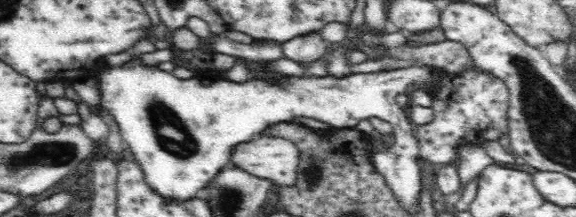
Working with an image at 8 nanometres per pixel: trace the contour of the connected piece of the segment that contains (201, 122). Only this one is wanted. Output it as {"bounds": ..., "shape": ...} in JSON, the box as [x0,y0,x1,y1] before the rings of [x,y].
{"bounds":[95,56,430,200],"shape":[[[134,56],[120,65],[107,64],[95,75],[99,89],[100,107],[106,109],[111,121],[119,126],[119,134],[126,146],[134,153],[138,165],[146,174],[146,182],[160,194],[178,200],[190,199],[208,185],[229,163],[228,155],[235,146],[259,137],[262,131],[278,123],[292,123],[294,119],[307,117],[320,123],[328,123],[334,128],[354,128],[360,121],[378,117],[383,120],[398,121],[398,115],[392,115],[392,107],[397,103],[396,95],[404,94],[410,85],[420,85],[428,79],[430,73],[422,65],[410,64],[410,69],[400,66],[388,73],[358,73],[338,77],[328,73],[325,76],[310,76],[308,73],[296,76],[284,76],[282,81],[259,81],[248,79],[234,82],[224,78],[198,79],[198,72],[192,79],[180,79],[172,72],[160,69],[157,65],[144,62],[141,56]]]}

